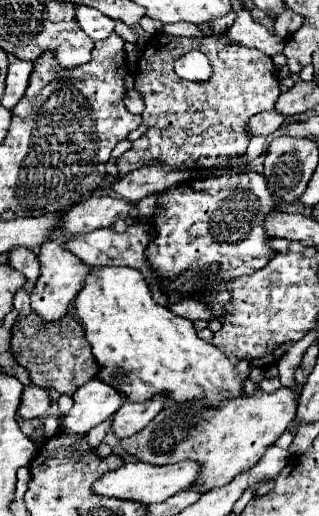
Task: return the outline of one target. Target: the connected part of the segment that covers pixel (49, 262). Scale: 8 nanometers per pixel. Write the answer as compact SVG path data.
M55 237L47 239L39 249L39 263L41 263L41 277L35 283L31 291L31 309L41 315L41 319L61 319L67 315L69 303L77 297L77 293L83 289L85 279L89 275L89 267L81 263L67 247L65 243L71 237Z

